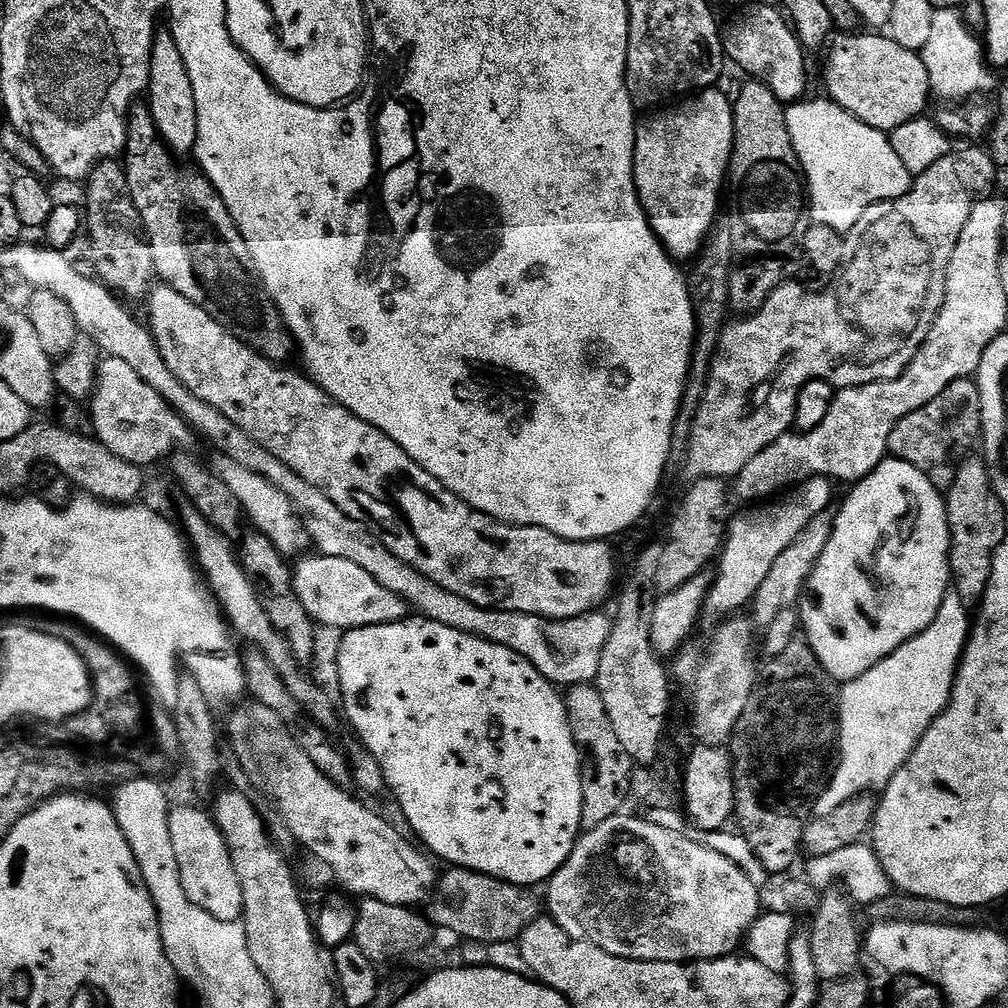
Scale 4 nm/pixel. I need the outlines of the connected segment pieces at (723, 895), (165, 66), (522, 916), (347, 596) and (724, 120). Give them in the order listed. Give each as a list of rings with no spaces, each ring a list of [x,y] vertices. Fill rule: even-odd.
[[[621,814],[614,818],[606,818],[606,822],[602,822],[602,826],[584,832],[577,839],[572,852],[566,858],[566,862],[553,874],[547,885],[549,888],[546,904],[547,907],[548,904],[552,907],[551,919],[557,920],[566,930],[566,934],[570,934],[573,938],[589,940],[590,943],[598,945],[602,950],[606,950],[618,958],[653,960],[654,962],[678,962],[679,960],[687,962],[689,960],[718,960],[721,956],[733,955],[739,949],[736,947],[739,944],[741,947],[745,943],[747,934],[752,929],[752,924],[762,915],[762,907],[760,908],[761,889],[756,887],[754,882],[730,858],[723,857],[722,854],[718,854],[706,846],[698,845],[697,842],[692,842],[684,836],[683,832],[666,830],[662,826],[654,826],[646,818],[640,817],[639,820],[636,816],[628,815]]]
[[[157,31],[154,46],[150,50],[150,82],[146,93],[146,107],[150,110],[156,129],[168,149],[177,157],[195,153],[198,138],[198,106],[194,102],[194,82],[186,70],[186,58],[178,50],[171,31]]]
[[[455,866],[439,877],[438,883],[426,904],[426,915],[437,929],[457,932],[465,941],[476,940],[480,944],[516,942],[524,933],[524,927],[532,920],[541,919],[542,900],[531,887],[511,884],[496,876],[487,876],[469,868]]]
[[[321,554],[305,555],[300,562],[295,565],[292,577],[298,598],[302,598],[302,606],[306,606],[306,614],[310,614],[317,625],[347,630],[392,624],[409,617],[410,606],[405,599],[386,589],[357,563]]]
[[[713,86],[699,94],[689,95],[675,106],[653,111],[656,112],[653,116],[648,116],[645,120],[643,117],[636,125],[634,146],[636,193],[644,213],[648,215],[654,234],[665,250],[680,262],[699,257],[704,241],[718,223],[716,215],[720,212],[720,191],[725,191],[726,188],[726,177],[732,162],[734,146],[733,101],[726,93],[719,92],[720,90],[719,87]]]

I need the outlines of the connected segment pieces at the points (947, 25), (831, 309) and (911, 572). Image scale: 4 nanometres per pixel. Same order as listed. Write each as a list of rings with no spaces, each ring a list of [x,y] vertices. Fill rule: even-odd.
[[[938,8],[934,14],[934,27],[930,39],[922,53],[932,73],[932,90],[938,97],[957,96],[957,101],[980,98],[983,92],[997,87],[997,73],[986,59],[986,48],[978,39],[977,33],[971,32],[964,24],[964,19],[955,8]]]
[[[968,148],[965,152],[952,150],[948,156],[942,159],[934,166],[930,166],[924,173],[917,175],[912,182],[912,188],[902,198],[893,200],[883,200],[877,204],[872,204],[858,218],[858,222],[851,230],[851,239],[860,240],[856,244],[856,253],[847,257],[842,271],[835,277],[834,282],[825,292],[807,292],[800,285],[800,282],[789,282],[778,286],[770,298],[756,312],[745,315],[743,318],[733,319],[725,324],[724,332],[720,335],[718,350],[712,359],[712,369],[708,371],[708,385],[706,394],[698,406],[698,414],[694,418],[692,433],[688,439],[688,450],[686,459],[688,459],[688,472],[692,478],[708,477],[710,479],[722,479],[727,481],[729,478],[735,478],[754,458],[754,454],[762,454],[770,442],[774,442],[779,436],[783,436],[795,425],[794,410],[798,402],[798,394],[802,386],[811,380],[825,380],[830,382],[832,387],[839,390],[842,388],[853,388],[863,384],[873,384],[879,380],[893,380],[898,378],[910,366],[910,362],[918,354],[926,334],[930,334],[930,326],[940,312],[940,307],[946,294],[946,278],[948,277],[948,267],[950,258],[954,258],[954,246],[958,246],[958,238],[962,238],[962,229],[966,227],[966,222],[970,219],[970,210],[974,210],[976,201],[987,197],[991,188],[996,184],[996,167],[992,161],[991,151],[980,148]]]
[[[895,458],[884,459],[869,476],[855,481],[851,488],[852,493],[845,498],[840,512],[835,513],[834,534],[830,534],[830,542],[826,542],[826,550],[822,550],[822,556],[818,558],[818,562],[814,566],[812,577],[808,579],[803,597],[798,605],[799,623],[802,625],[803,635],[818,660],[822,662],[822,666],[837,682],[858,679],[862,674],[866,674],[866,670],[870,670],[878,662],[882,662],[887,656],[894,654],[894,650],[898,650],[903,644],[910,642],[910,638],[922,634],[922,630],[926,630],[926,626],[930,626],[930,622],[934,622],[934,618],[950,590],[948,551],[952,545],[952,535],[948,529],[948,506],[941,489],[935,488],[930,482],[930,478],[926,478],[926,474],[922,474],[922,470],[910,466],[910,462],[902,462]]]

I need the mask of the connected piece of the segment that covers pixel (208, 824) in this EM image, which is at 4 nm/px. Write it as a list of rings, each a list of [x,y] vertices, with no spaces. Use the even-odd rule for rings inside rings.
[[[173,807],[169,811],[168,821],[170,842],[174,846],[174,858],[178,858],[178,874],[182,878],[182,890],[186,890],[186,898],[222,922],[239,921],[244,914],[242,886],[215,819],[200,808]]]

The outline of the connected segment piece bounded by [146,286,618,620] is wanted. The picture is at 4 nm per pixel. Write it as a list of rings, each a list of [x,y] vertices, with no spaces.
[[[167,286],[153,287],[147,297],[147,304],[147,327],[150,329],[152,337],[156,339],[156,345],[166,362],[166,366],[170,366],[170,370],[184,383],[186,390],[190,390],[195,396],[202,398],[202,402],[214,406],[214,410],[222,410],[222,414],[226,414],[226,418],[230,418],[230,422],[234,422],[234,426],[242,426],[242,430],[246,430],[246,434],[250,434],[259,444],[266,446],[266,450],[270,450],[270,454],[274,454],[274,458],[286,462],[286,466],[290,466],[296,474],[300,474],[302,478],[310,482],[311,486],[316,486],[322,494],[328,495],[330,501],[334,502],[334,505],[338,506],[350,518],[356,519],[362,524],[367,524],[374,535],[389,548],[392,554],[402,558],[402,562],[406,562],[406,566],[414,566],[414,570],[426,574],[426,578],[430,578],[430,582],[438,582],[438,586],[442,586],[459,596],[465,596],[467,600],[483,608],[501,608],[502,610],[521,612],[531,616],[545,616],[551,620],[569,620],[587,612],[595,612],[605,607],[604,603],[607,602],[608,595],[610,595],[610,600],[614,589],[617,587],[618,576],[616,580],[616,560],[612,557],[611,543],[608,540],[564,540],[560,536],[550,534],[550,530],[545,528],[503,524],[500,520],[495,520],[486,514],[475,511],[462,498],[458,498],[450,489],[442,486],[442,482],[434,479],[426,469],[418,466],[418,462],[414,462],[414,458],[410,458],[410,454],[406,454],[406,450],[402,450],[402,446],[398,446],[398,442],[394,442],[386,434],[382,434],[382,430],[371,428],[367,422],[355,416],[346,406],[342,406],[337,400],[327,396],[316,385],[316,381],[305,375],[303,371],[300,371],[301,373],[291,372],[288,366],[281,366],[279,363],[260,356],[248,344],[245,344],[235,332],[229,332],[213,316],[206,314],[206,310],[202,310],[194,302],[190,302],[190,298],[182,298],[182,294],[178,294],[178,290]]]

